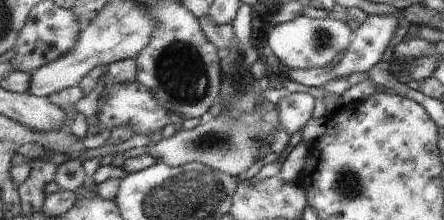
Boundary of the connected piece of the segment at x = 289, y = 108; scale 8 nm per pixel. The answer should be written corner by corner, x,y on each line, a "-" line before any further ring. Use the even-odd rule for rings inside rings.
291,93
279,102
279,117
283,129
294,135
312,119
316,99
308,93

